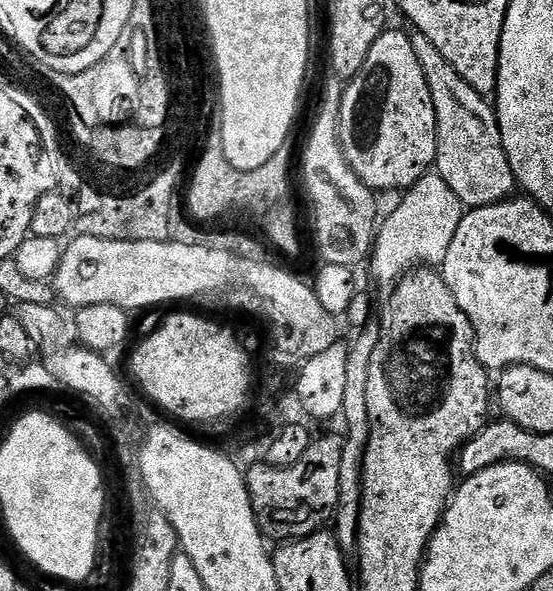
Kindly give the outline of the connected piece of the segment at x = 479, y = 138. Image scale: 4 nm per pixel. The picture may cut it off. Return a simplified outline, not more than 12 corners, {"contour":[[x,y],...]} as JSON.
{"contour":[[410,35],[436,109],[436,173],[463,208],[516,184],[491,100]]}

